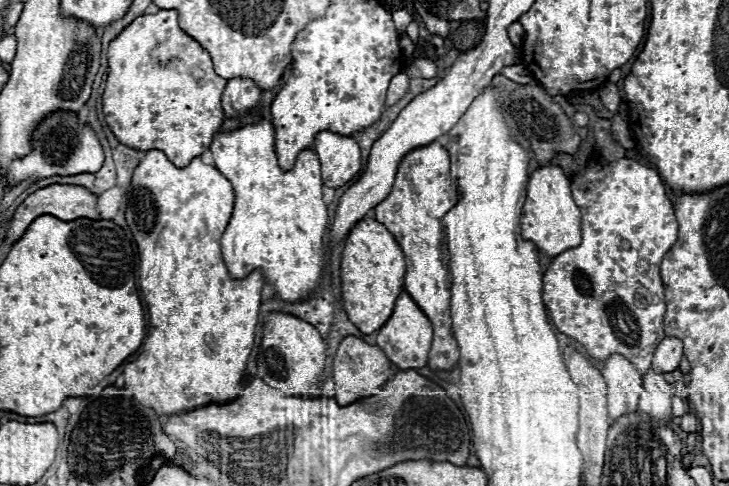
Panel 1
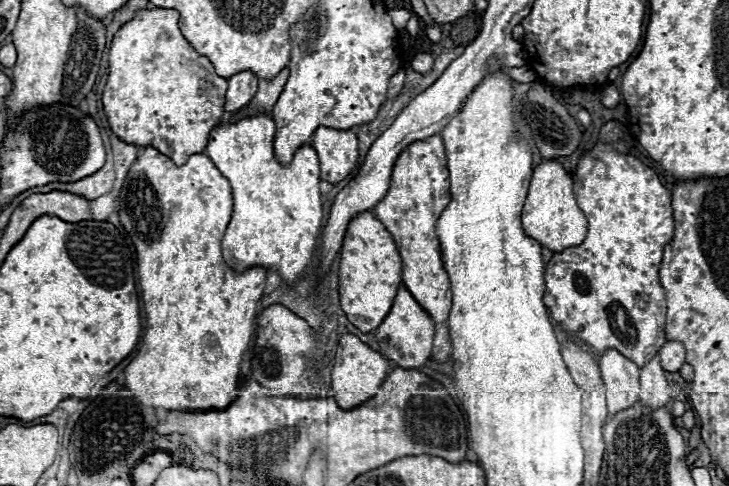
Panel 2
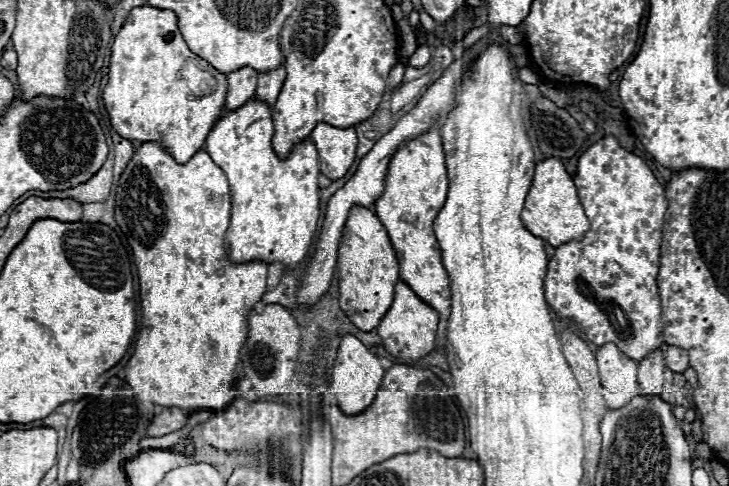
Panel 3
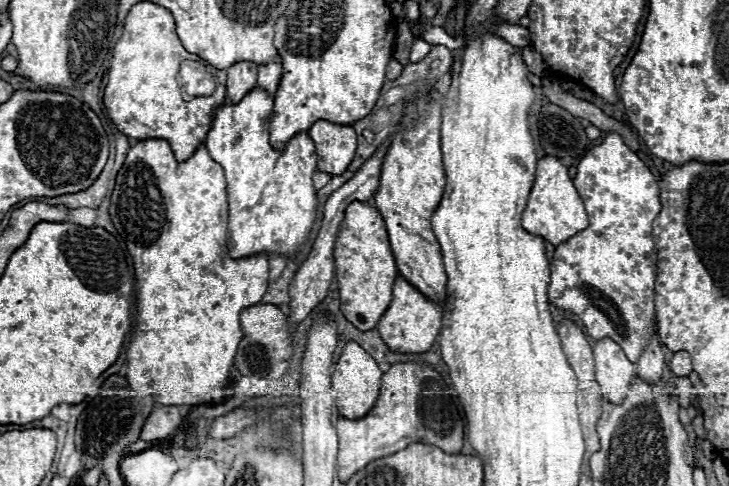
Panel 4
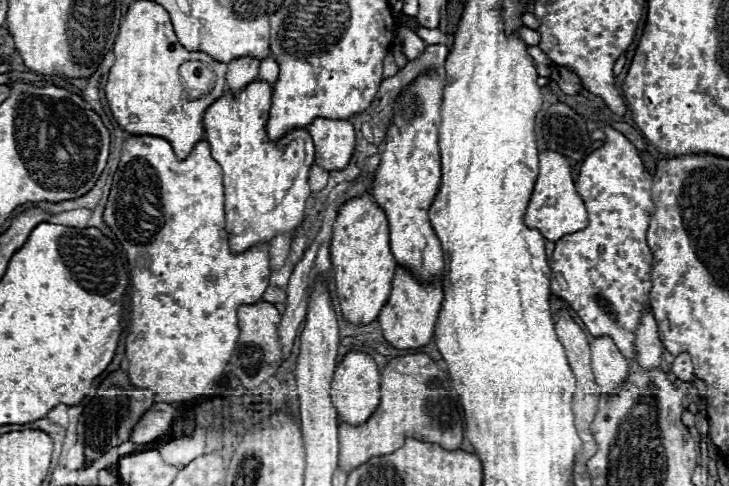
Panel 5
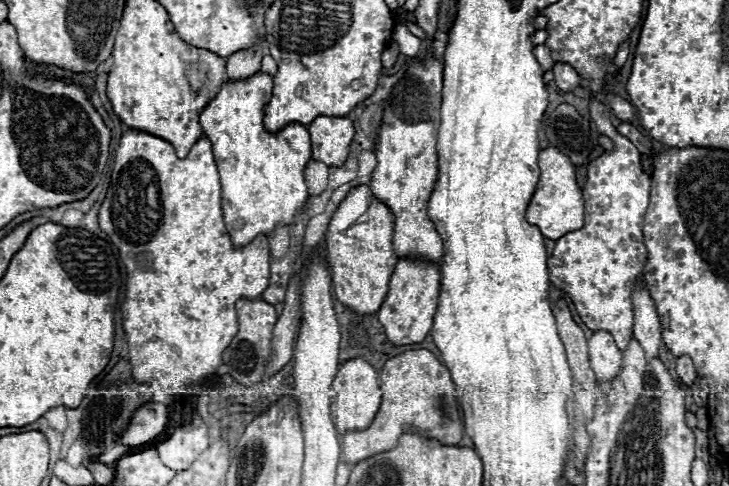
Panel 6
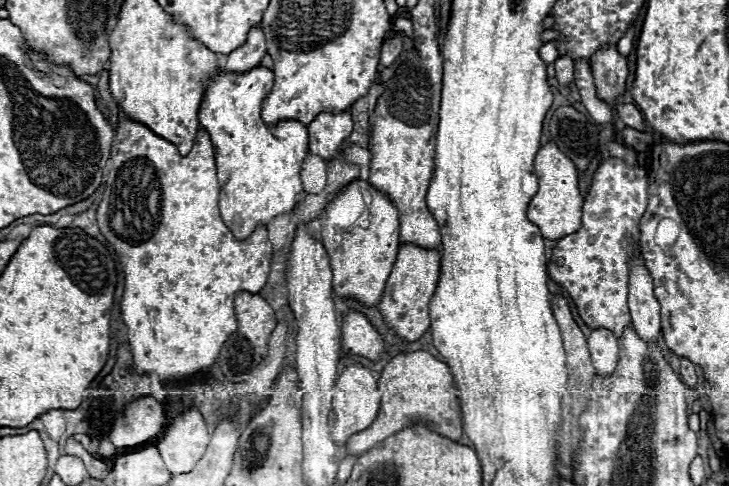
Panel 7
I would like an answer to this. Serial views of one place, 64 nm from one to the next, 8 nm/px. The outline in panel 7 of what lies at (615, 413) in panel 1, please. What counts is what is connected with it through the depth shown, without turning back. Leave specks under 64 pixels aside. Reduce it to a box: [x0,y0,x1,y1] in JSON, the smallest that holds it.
[588,328,618,374]

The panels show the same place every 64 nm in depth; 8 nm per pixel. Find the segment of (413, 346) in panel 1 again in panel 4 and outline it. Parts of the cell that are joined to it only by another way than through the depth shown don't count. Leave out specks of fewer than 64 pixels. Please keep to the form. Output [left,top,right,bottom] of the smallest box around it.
[378,276,442,354]

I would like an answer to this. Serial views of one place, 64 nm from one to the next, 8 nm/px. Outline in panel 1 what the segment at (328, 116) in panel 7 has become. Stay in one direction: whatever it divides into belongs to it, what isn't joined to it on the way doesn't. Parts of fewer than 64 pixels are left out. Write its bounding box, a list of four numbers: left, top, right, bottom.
[312,130,362,188]

